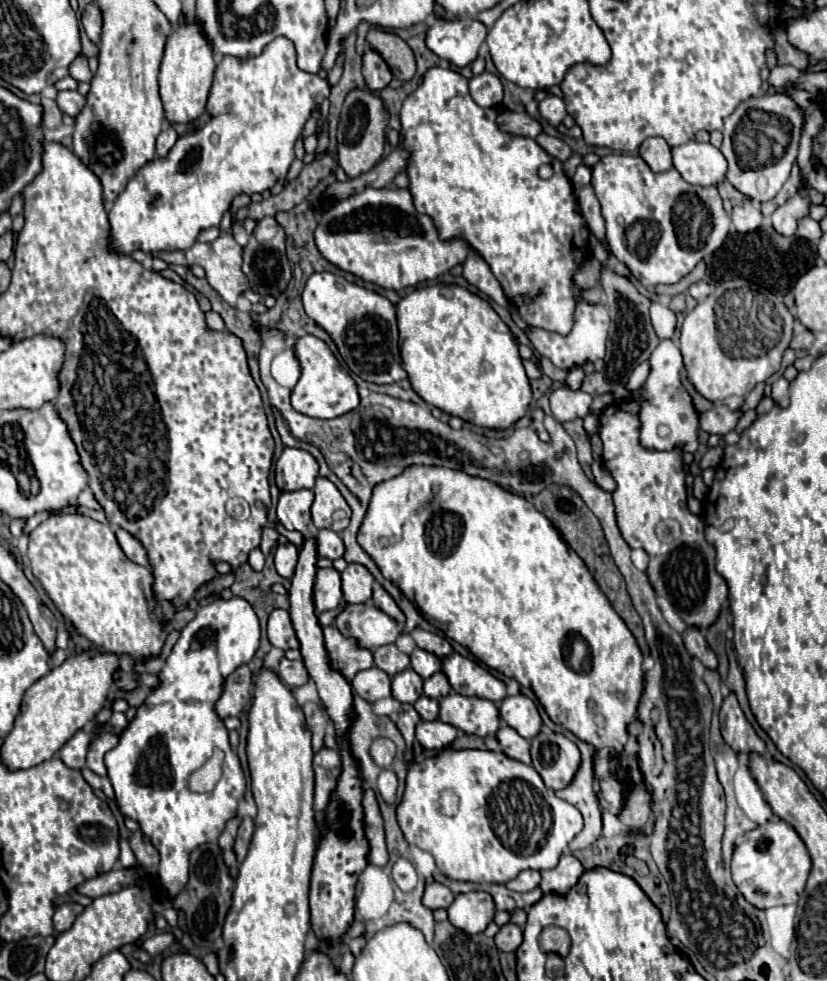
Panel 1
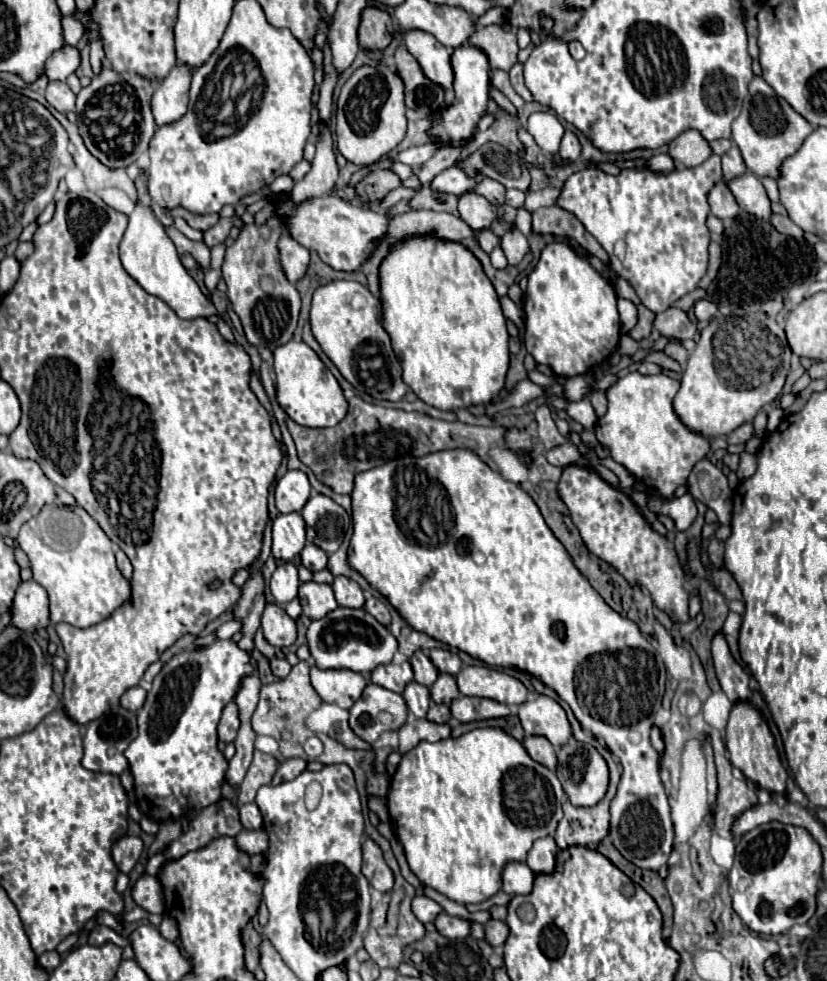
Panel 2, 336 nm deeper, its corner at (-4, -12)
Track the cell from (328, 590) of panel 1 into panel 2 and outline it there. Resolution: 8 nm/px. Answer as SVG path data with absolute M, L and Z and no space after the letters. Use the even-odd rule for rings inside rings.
M303 582L299 586L299 600L303 606L303 614L309 620L319 620L339 606L333 588L329 584L319 582Z

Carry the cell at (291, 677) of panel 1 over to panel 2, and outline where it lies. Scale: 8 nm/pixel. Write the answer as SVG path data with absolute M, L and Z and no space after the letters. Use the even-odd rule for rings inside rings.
M275 658L271 660L271 670L277 678L285 678L291 672L291 664L285 658Z

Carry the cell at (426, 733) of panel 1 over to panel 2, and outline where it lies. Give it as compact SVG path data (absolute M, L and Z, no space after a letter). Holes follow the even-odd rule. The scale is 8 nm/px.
M409 718L397 730L397 734L399 734L399 752L405 754L405 752L413 750L423 740L427 740L427 742L447 740L451 736L451 728L447 724L435 724L435 722L429 722L429 720Z

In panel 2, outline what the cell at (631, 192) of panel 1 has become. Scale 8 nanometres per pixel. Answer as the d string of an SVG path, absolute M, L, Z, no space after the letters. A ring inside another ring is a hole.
M711 154L711 156L707 158L707 162L703 162L703 164L697 166L695 170L675 168L675 170L669 172L669 174L653 172L653 170L649 170L649 168L623 168L617 176L611 176L611 174L605 174L603 170L597 170L597 168L585 168L585 170L575 172L575 174L571 174L571 176L567 178L567 182L565 182L565 186L563 186L563 192L561 192L561 196L559 196L559 206L561 206L563 210L575 214L575 216L579 218L579 222L581 222L581 224L597 238L597 242L607 250L607 254L609 254L609 258L611 258L611 260L609 260L609 272L611 272L613 276L625 278L625 280L635 288L635 292L637 292L637 296L641 298L641 302L643 302L651 312L659 314L659 312L665 312L665 310L667 310L673 302L677 302L681 296L685 296L685 294L689 294L691 290L695 290L695 288L697 288L697 282L703 278L703 274L705 274L705 270L707 270L707 248L709 248L709 242L711 242L711 232L709 232L709 228L707 228L707 218L709 218L709 214L711 214L707 196L709 196L711 188L713 188L717 182L721 182L721 180L723 180L721 158L719 158L717 154ZM617 240L623 240L625 246L627 246L625 258L617 258L615 252L613 252L613 246L615 246Z

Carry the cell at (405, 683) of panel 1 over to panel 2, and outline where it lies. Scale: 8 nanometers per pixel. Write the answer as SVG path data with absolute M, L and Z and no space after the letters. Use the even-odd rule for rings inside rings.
M411 682L405 692L403 692L403 698L407 702L407 708L413 716L417 718L425 718L427 710L429 710L429 704L431 704L431 696L429 696L429 690L423 686L423 684L417 684L417 682Z

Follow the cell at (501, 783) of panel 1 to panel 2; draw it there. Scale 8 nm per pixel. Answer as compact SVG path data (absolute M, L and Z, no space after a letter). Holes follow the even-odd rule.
M477 728L471 730L467 734L463 734L461 738L447 738L447 740L439 740L439 742L419 742L419 746L415 746L411 752L403 754L401 764L397 766L397 772L391 780L391 788L387 794L387 810L389 810L389 818L391 818L391 826L399 838L399 842L403 844L409 868L415 872L415 876L429 888L441 892L443 896L447 896L449 900L457 902L457 904L479 904L489 900L491 896L495 896L501 890L501 874L505 864L509 862L525 862L531 846L535 840L539 838L547 838L551 834L555 834L561 818L563 818L563 788L561 782L557 780L555 772L551 772L549 768L537 764L531 760L531 756L523 750L523 744L517 742L513 736L509 736L503 730L497 728Z

